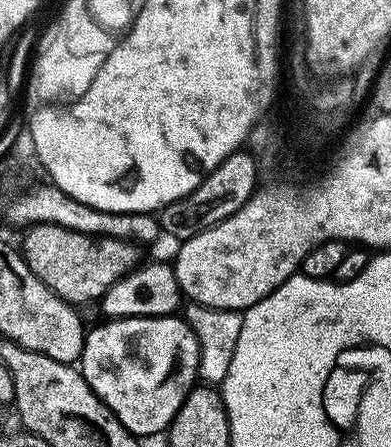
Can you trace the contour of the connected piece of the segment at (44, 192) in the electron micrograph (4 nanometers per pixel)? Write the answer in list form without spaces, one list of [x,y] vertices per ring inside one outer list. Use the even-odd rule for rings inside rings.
[[[45,184],[39,190],[26,194],[22,198],[22,214],[30,220],[45,220],[72,228],[72,232],[84,232],[94,234],[97,238],[119,238],[125,242],[143,244],[142,242],[154,242],[160,238],[160,222],[154,214],[141,214],[140,212],[104,212],[92,208],[88,204],[80,204],[72,196],[68,196],[63,190],[53,184]]]

